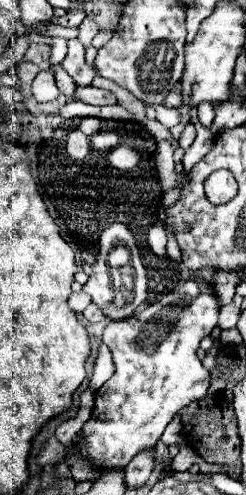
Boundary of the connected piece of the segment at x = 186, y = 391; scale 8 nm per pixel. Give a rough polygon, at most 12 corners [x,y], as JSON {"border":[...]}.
{"border":[[191,277],[103,331],[115,363],[73,447],[125,467],[209,389]]}

